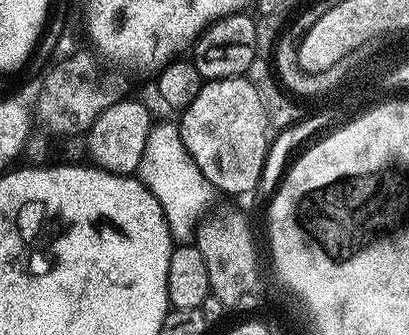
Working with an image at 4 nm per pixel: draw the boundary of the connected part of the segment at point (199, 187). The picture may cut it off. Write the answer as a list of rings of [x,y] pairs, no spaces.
[[[174,120],[152,124],[149,139],[145,139],[145,155],[141,155],[141,163],[137,176],[144,188],[161,203],[163,214],[170,229],[187,229],[195,212],[205,203],[209,205],[207,196],[211,194],[208,185],[199,180],[189,164],[189,156],[179,138],[179,126]]]

